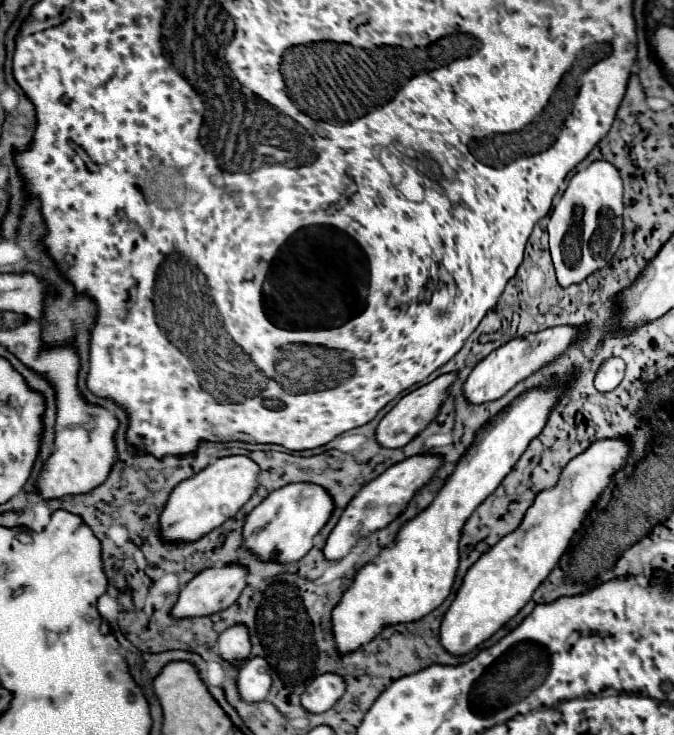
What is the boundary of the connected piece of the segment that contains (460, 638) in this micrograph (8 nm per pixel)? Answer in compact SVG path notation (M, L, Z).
M598 440L592 444L592 448L588 448L588 452L582 452L568 462L556 488L544 490L540 496L536 496L536 504L528 508L524 524L520 524L516 532L504 536L504 540L500 540L492 552L480 556L480 560L466 572L452 606L444 616L444 624L440 626L438 636L446 652L452 656L464 656L472 652L520 612L520 608L532 598L534 590L558 564L586 512L590 512L592 504L608 486L612 474L618 472L626 460L626 440Z

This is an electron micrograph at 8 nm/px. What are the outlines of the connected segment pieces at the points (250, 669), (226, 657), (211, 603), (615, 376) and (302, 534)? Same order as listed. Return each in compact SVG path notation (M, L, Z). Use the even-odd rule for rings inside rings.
M250 658L238 672L236 678L238 694L246 704L262 702L268 696L268 688L272 684L272 678L268 676L268 664L260 658Z
M236 626L236 628L228 628L226 632L220 634L218 642L216 642L216 652L220 654L220 658L228 664L238 664L242 666L248 658L250 658L250 640L248 640L248 632L244 632L244 628Z
M240 564L222 566L222 568L208 568L200 574L196 574L186 586L182 586L176 604L170 610L172 618L196 618L196 616L212 616L230 604L234 604L240 596L240 592L246 588L246 576L248 570Z
M614 356L614 358L606 360L606 362L602 364L602 368L598 370L598 374L596 374L594 386L596 386L600 392L610 392L610 390L614 390L614 388L622 382L624 370L626 370L626 366L624 366L624 362L622 362L620 358Z
M288 484L288 488L280 488L280 490L272 492L272 494L268 494L246 516L246 522L242 526L242 546L246 550L250 550L254 556L258 556L260 560L272 560L274 558L280 564L298 562L314 546L314 536L328 522L328 518L332 514L332 508L334 508L332 498L330 498L330 494L322 486L316 486L316 484Z

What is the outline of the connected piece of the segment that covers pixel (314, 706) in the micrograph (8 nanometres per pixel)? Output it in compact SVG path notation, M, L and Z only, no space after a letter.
M318 676L306 686L300 704L306 712L320 714L330 710L342 694L344 694L344 680L340 680L340 676Z

